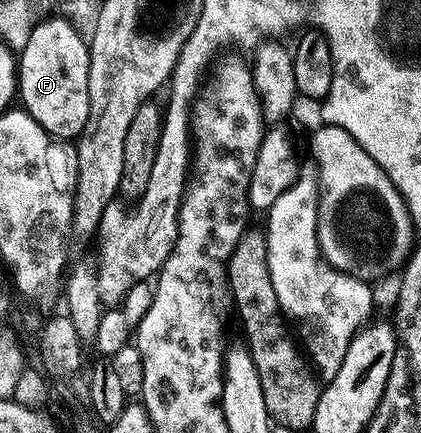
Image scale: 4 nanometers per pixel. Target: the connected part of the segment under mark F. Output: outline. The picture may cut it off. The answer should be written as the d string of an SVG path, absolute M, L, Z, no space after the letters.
M64 19L37 22L24 48L18 52L18 99L42 129L54 139L75 140L90 117L89 44Z

